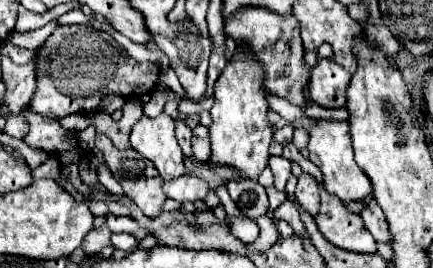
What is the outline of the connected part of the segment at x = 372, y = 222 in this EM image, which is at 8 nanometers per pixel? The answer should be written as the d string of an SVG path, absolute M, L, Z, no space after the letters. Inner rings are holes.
M368 200L368 206L366 206L366 210L362 210L360 216L362 216L366 228L370 230L370 234L378 242L384 242L384 244L390 244L392 242L392 234L388 230L388 222L384 218L382 208L376 204L376 200Z

